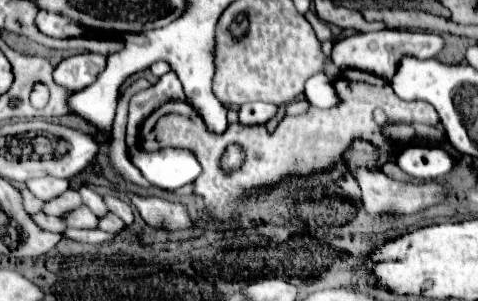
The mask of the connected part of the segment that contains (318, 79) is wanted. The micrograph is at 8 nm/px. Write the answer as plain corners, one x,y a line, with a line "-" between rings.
316,73
306,81
306,99
320,109
338,105
338,93
334,93
334,81
324,73

